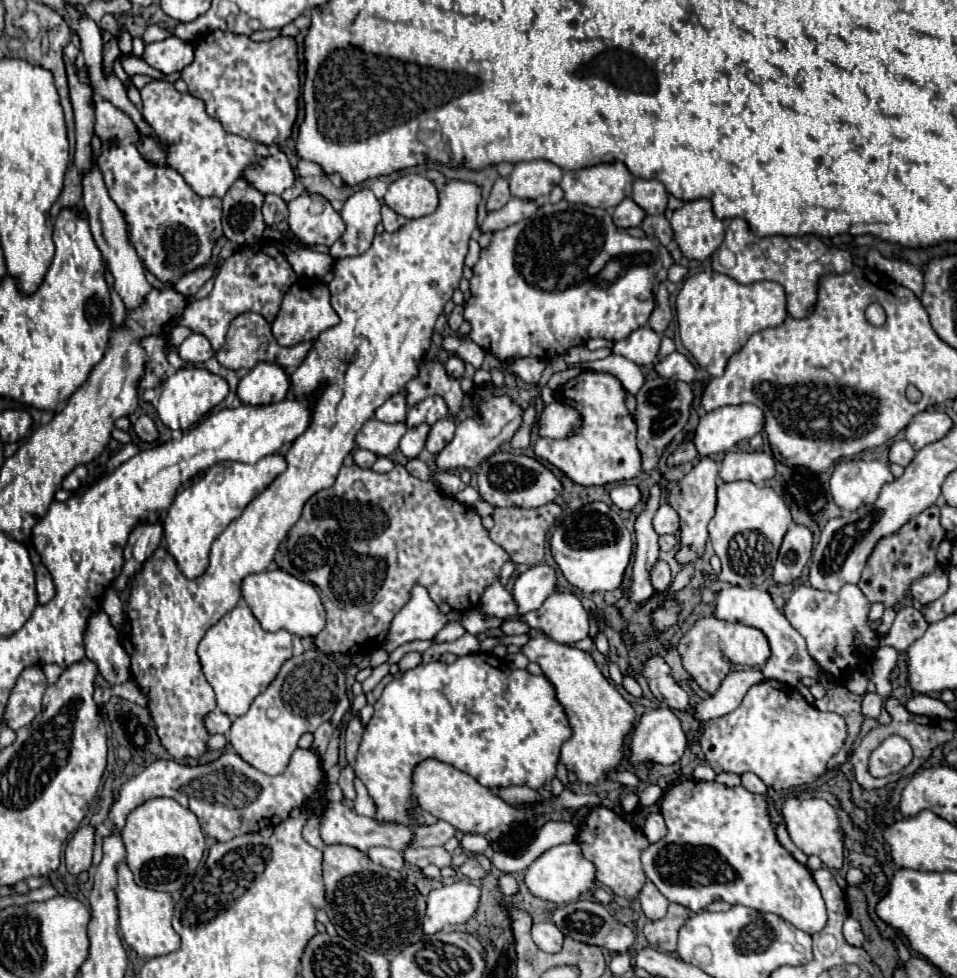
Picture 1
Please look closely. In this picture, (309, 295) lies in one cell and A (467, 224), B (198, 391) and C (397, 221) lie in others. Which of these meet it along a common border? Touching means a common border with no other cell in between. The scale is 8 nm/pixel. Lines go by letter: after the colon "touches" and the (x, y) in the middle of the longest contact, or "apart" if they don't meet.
A: touches (333, 310)
B: apart
C: apart

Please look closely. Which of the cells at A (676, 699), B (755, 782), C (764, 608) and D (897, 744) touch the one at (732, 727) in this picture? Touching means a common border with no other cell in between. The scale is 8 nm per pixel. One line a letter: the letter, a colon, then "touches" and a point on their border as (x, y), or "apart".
A: apart
B: touches (757, 776)
C: touches (782, 682)
D: apart

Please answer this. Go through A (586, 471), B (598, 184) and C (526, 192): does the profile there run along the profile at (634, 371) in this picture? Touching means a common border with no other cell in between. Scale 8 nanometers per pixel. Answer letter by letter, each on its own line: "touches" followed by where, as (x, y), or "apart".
A: touches (609, 372)
B: apart
C: apart

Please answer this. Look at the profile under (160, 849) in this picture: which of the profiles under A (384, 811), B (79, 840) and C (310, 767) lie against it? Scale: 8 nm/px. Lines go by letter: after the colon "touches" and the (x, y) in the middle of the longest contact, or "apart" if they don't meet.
A: apart
B: apart
C: touches (169, 798)

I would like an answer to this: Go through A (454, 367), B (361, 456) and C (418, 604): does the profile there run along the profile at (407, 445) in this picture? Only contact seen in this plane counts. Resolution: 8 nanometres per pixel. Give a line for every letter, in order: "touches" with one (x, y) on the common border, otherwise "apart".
A: apart
B: apart
C: apart

